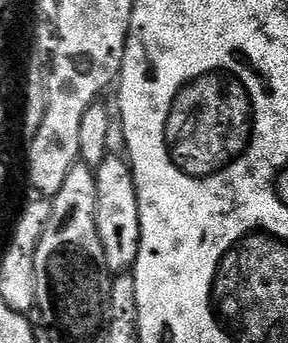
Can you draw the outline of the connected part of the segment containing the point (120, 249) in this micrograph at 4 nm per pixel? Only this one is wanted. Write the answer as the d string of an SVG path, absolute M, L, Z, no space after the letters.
M108 154L101 165L94 170L97 181L97 233L101 237L101 245L105 249L105 261L112 273L127 273L132 270L139 256L139 242L141 241L141 213L137 201L135 175L131 171L130 162L122 154Z

